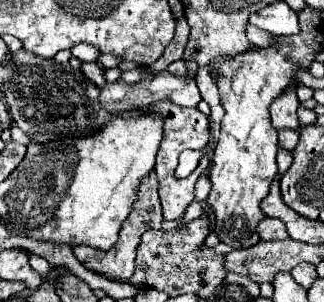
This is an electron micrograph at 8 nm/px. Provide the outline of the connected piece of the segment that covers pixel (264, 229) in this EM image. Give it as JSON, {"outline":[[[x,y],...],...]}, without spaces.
{"outline":[[[267,218],[259,222],[259,234],[261,234],[261,240],[283,240],[289,236],[283,222],[275,218]]]}

